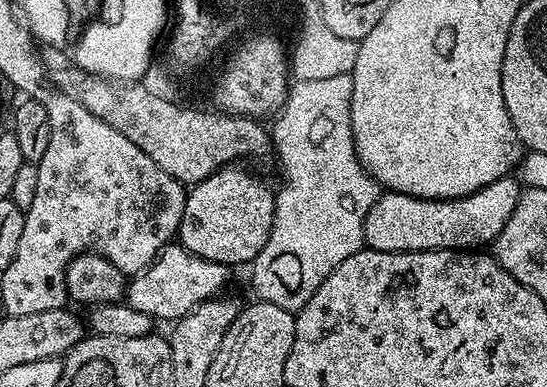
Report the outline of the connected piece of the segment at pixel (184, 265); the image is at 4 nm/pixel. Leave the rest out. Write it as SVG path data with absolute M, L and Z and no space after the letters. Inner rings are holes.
M172 242L160 252L143 272L130 277L127 285L126 303L135 310L152 317L155 322L177 322L197 305L213 300L224 291L231 280L232 269L221 262L209 262L178 242Z

